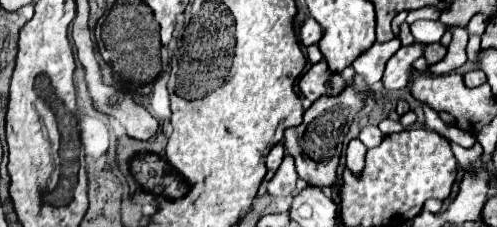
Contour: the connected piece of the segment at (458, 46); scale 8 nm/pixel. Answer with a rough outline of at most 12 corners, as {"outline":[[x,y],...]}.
{"outline":[[450,28],[452,42],[432,74],[450,74],[466,62],[466,28]]}

